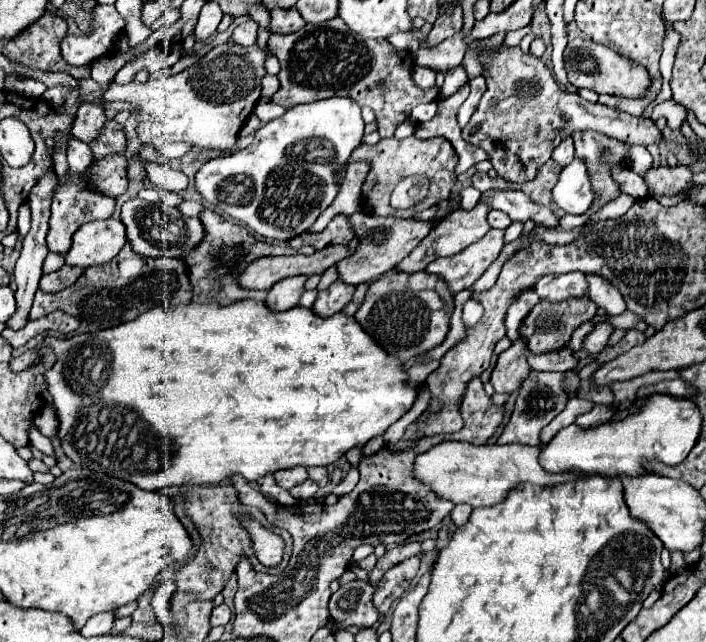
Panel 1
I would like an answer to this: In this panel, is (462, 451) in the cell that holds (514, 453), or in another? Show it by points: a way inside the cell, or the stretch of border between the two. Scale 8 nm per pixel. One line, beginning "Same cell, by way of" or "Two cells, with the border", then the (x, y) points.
Same cell, by way of (488, 455)

